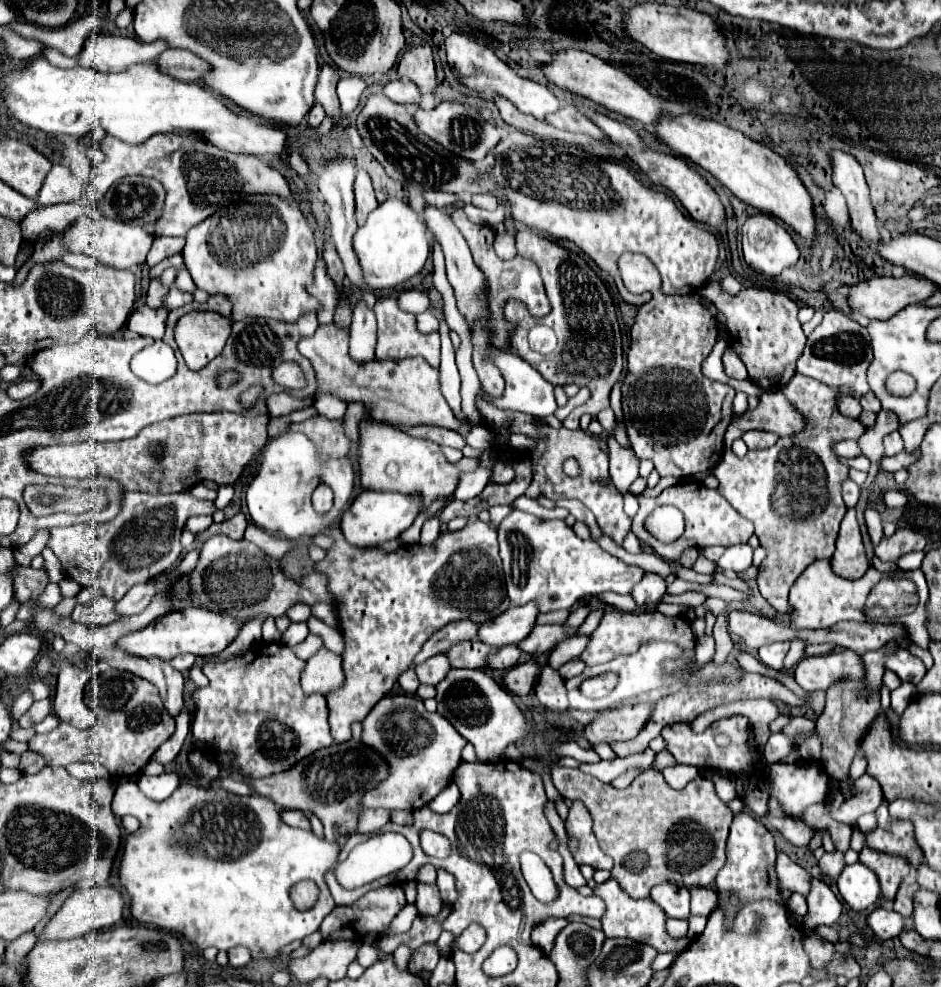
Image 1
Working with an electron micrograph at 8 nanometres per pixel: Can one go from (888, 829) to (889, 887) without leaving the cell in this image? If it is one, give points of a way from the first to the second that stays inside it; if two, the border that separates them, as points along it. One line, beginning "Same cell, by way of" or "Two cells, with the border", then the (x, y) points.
Two cells, with the border (866, 846), (879, 851), (879, 853), (907, 859), (912, 865), (913, 871)

